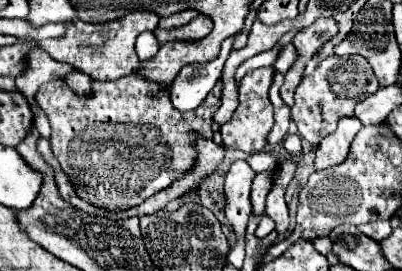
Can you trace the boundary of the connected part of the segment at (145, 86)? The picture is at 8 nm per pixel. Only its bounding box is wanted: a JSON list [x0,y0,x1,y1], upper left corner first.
[35,73,221,211]

